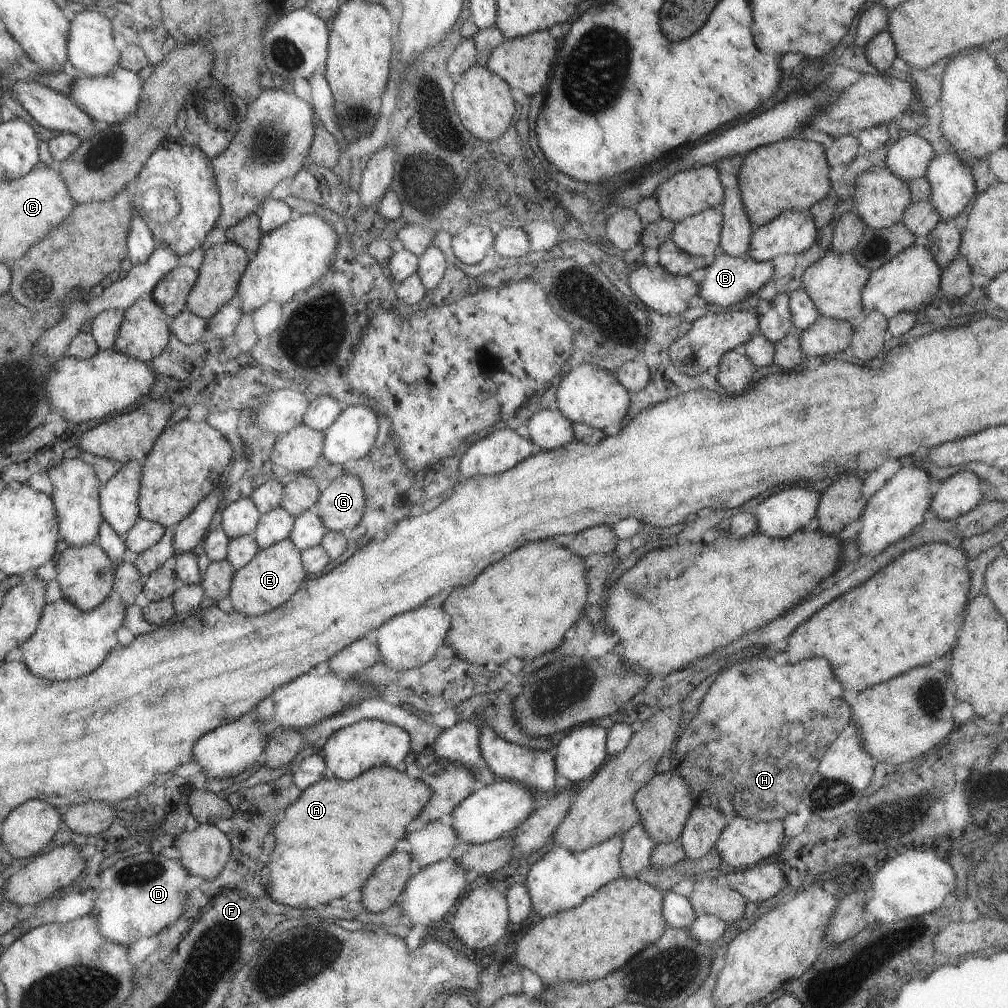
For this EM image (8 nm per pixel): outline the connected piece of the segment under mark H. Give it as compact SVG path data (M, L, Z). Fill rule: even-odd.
M746 657L743 662L733 664L731 668L723 670L715 680L711 683L701 702L693 710L693 716L685 724L685 728L679 732L679 738L673 746L670 753L675 772L685 780L685 784L689 786L689 796L695 805L709 806L715 808L717 812L722 812L729 820L732 817L750 817L751 820L783 820L784 816L791 813L800 801L801 793L805 788L805 784L809 782L813 772L815 772L819 759L825 754L827 747L837 738L837 735L850 720L849 707L845 704L842 697L842 686L835 678L831 665L824 658L811 657L800 660L795 664L787 662L782 665L773 664L773 660L769 658Z

